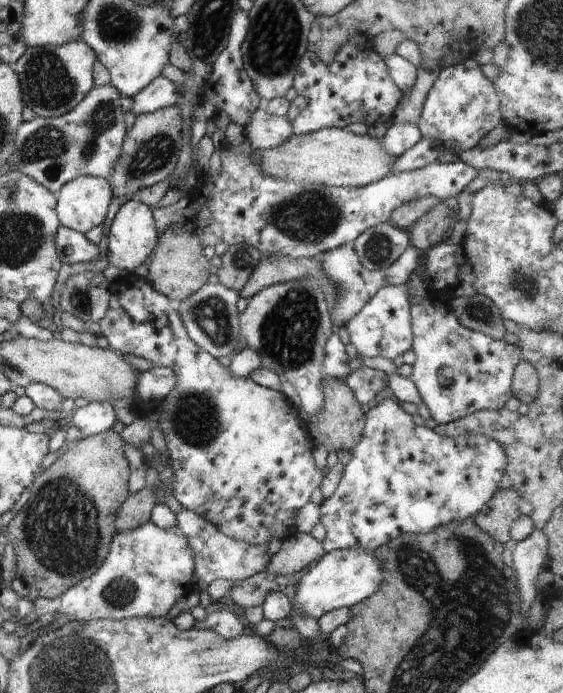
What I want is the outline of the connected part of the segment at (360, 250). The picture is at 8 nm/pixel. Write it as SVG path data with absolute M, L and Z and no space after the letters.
M387 222L364 230L353 248L364 269L385 272L397 265L409 245L408 232Z

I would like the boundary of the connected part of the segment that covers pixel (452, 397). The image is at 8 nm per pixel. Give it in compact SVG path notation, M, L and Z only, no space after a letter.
M428 296L422 304L414 302L409 312L414 338L411 349L416 353L416 362L412 365L409 379L416 386L422 403L429 409L434 421L438 424L449 424L478 410L497 410L505 407L513 396L511 394L513 375L522 360L519 346L465 328L456 319L449 303L432 300L432 296Z

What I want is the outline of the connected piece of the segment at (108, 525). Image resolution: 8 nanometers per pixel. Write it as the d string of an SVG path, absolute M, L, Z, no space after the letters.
M113 429L88 436L71 444L65 454L34 480L30 487L30 498L6 524L4 530L9 543L16 548L18 572L30 572L32 576L18 576L29 588L34 587L40 597L54 599L65 594L73 585L89 578L99 570L117 534L115 519L121 505L129 498L131 474L125 458L125 442Z

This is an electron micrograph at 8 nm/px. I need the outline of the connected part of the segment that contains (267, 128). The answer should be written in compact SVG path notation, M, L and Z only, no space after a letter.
M258 108L245 127L245 137L254 150L268 150L284 145L294 135L291 123L285 117L266 113Z

